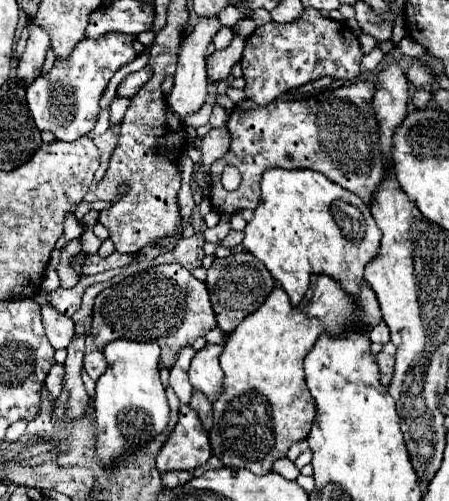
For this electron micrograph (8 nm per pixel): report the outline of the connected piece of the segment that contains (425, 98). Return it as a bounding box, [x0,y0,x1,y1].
[412,88,432,110]

